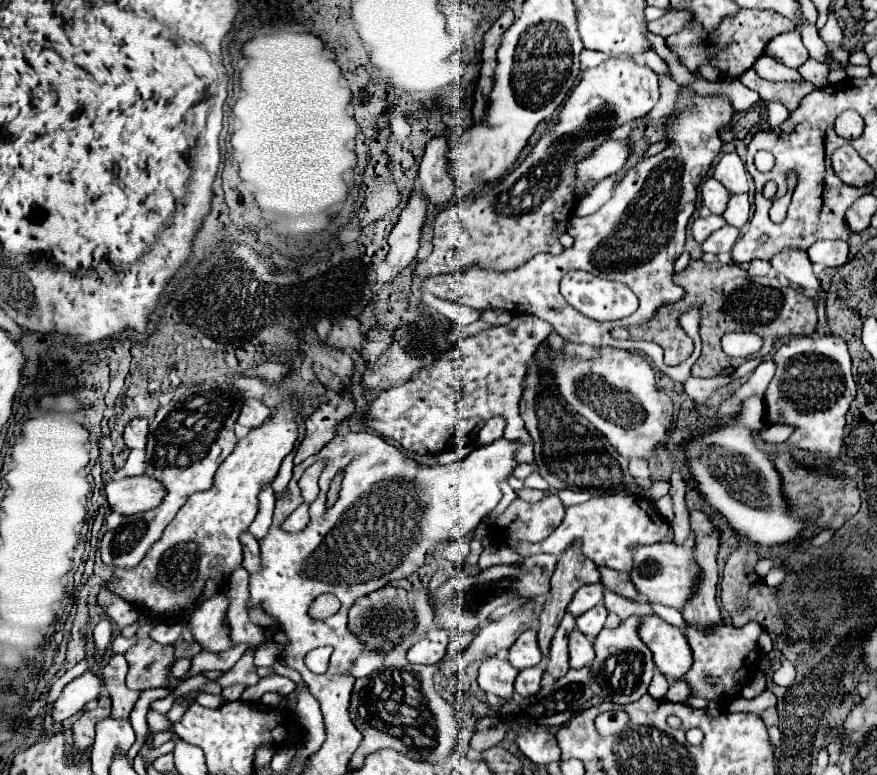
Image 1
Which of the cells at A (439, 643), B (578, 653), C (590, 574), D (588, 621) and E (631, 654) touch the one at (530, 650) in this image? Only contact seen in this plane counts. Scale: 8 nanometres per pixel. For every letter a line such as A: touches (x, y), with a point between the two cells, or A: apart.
A: apart
B: apart
C: touches (538, 645)
D: apart
E: apart

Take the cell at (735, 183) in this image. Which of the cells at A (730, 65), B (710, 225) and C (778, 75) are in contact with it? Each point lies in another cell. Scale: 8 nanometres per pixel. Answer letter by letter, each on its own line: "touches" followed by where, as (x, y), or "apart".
A: apart
B: apart
C: apart

